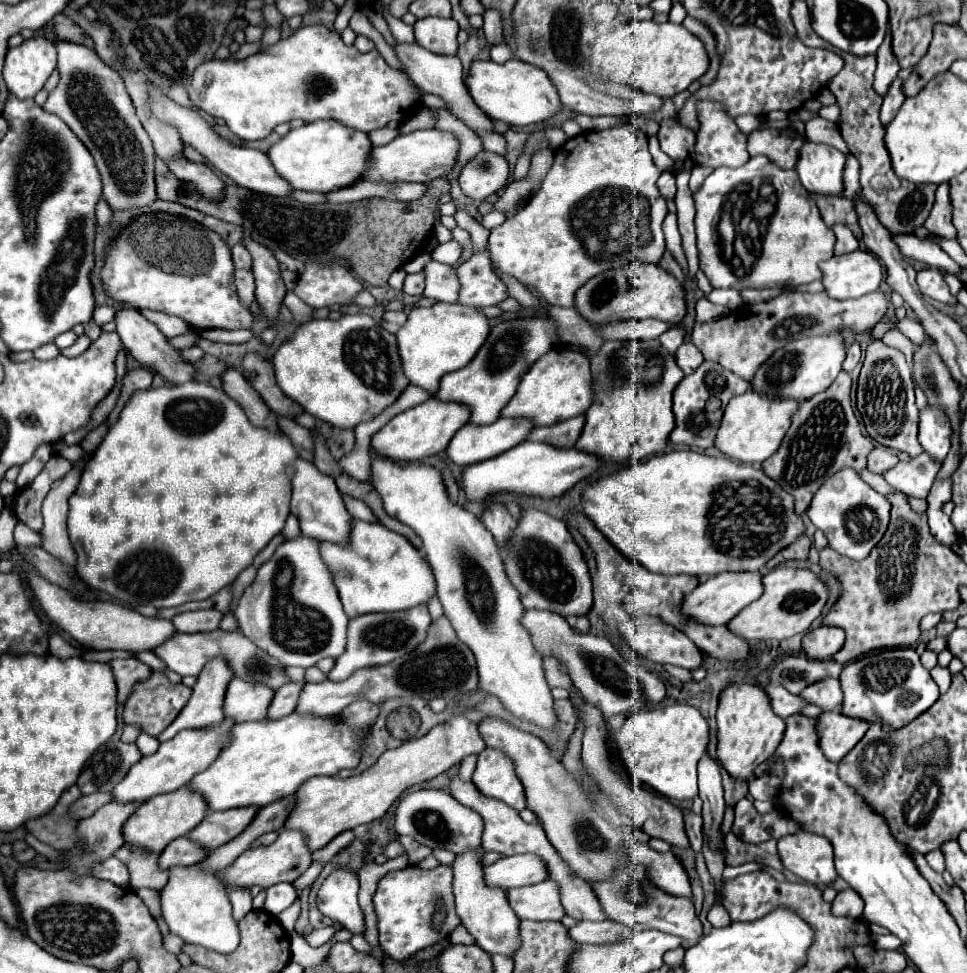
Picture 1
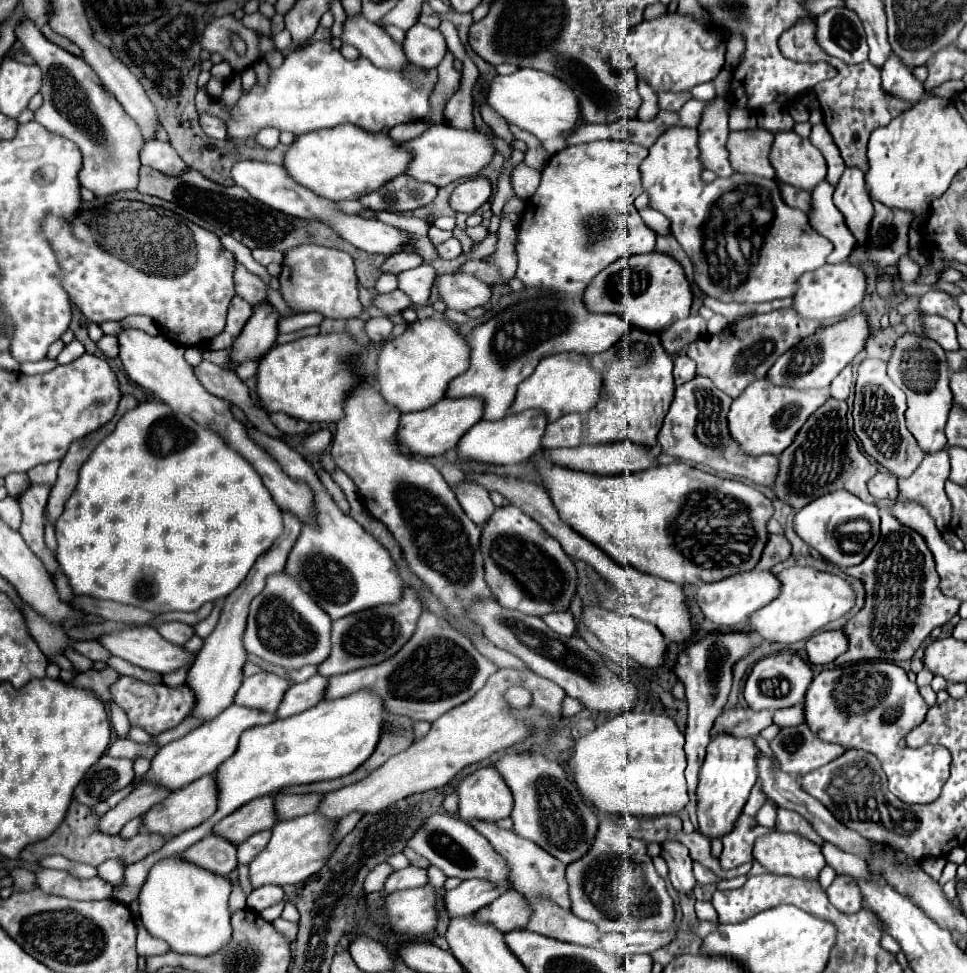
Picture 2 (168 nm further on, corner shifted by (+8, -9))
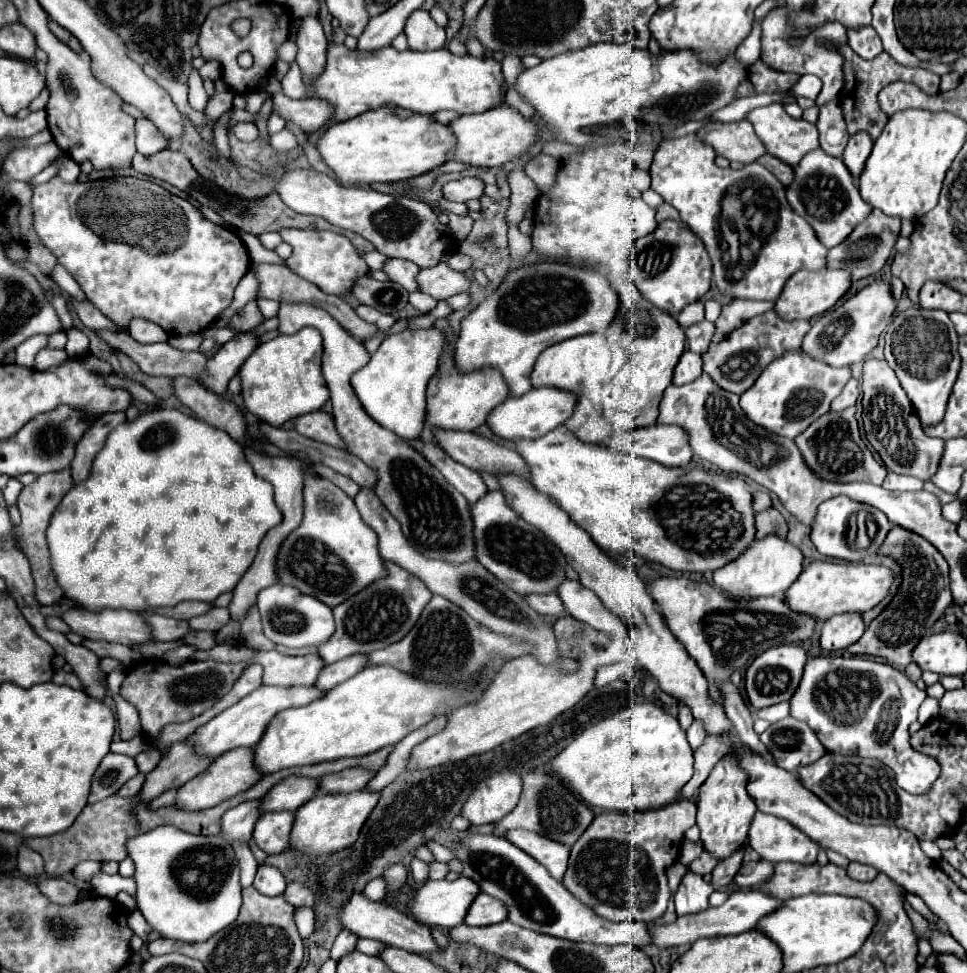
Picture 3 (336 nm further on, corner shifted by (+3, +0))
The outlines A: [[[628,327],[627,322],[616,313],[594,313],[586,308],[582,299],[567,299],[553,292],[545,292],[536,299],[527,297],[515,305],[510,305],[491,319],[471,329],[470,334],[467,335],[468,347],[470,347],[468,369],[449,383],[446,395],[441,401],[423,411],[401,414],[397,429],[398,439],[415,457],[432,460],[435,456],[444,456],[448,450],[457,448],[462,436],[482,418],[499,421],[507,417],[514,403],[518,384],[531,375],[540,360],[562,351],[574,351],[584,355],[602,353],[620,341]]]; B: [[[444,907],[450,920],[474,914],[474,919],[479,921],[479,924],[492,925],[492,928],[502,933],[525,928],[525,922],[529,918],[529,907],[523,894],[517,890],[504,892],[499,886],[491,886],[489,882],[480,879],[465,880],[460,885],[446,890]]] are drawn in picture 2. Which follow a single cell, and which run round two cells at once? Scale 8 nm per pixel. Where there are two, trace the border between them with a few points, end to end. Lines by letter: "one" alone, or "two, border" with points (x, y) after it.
A: two, border (444, 396), (478, 397), (484, 404), (483, 417)
B: two, border (504, 893), (488, 903), (473, 913)

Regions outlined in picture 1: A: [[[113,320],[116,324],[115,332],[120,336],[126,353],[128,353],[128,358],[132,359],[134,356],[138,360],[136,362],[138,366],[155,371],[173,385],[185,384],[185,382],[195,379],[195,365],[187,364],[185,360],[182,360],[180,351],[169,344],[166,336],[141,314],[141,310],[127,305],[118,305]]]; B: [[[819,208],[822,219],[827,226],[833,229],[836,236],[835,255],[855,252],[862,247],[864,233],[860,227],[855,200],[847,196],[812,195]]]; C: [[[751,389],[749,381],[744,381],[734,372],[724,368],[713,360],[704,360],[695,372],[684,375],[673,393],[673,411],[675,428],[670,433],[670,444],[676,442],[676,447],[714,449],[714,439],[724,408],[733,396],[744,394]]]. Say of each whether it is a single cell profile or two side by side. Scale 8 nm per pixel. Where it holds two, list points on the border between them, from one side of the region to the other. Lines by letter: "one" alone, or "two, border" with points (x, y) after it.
A: one
B: two, border (833, 229), (838, 224), (842, 224), (860, 241)
C: one

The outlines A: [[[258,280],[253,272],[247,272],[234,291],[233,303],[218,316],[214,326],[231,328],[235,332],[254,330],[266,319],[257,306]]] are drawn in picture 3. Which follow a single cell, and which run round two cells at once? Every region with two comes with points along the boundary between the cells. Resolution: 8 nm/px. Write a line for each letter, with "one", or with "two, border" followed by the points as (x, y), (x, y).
A: two, border (255, 300), (251, 299), (240, 308), (227, 321), (226, 325)

